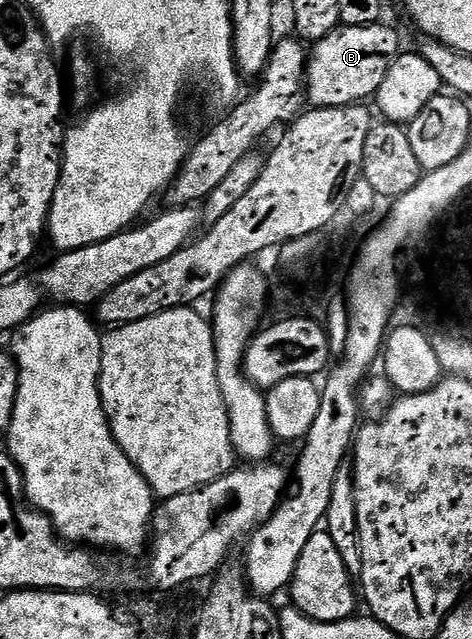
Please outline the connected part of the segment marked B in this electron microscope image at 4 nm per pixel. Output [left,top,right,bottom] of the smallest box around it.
[307,22,402,108]

